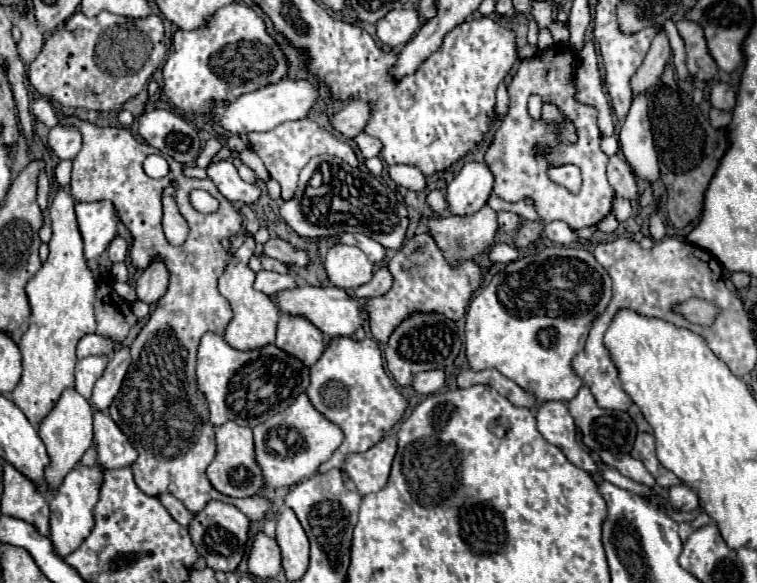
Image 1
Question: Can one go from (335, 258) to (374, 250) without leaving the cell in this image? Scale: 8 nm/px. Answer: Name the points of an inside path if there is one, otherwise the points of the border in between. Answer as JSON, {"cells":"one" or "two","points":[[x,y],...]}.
{"cells":"two","points":[[340,242],[362,249],[376,267]]}

